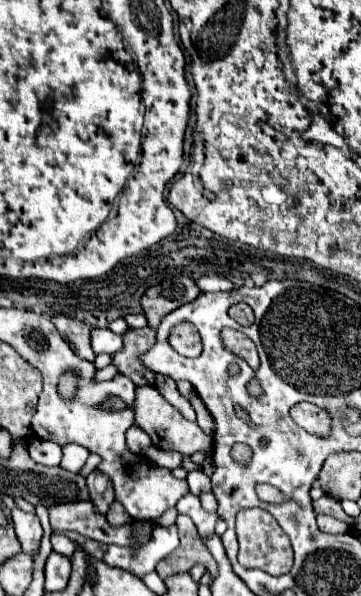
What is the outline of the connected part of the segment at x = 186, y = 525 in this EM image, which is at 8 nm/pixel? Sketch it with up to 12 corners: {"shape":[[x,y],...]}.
{"shape":[[179,515],[181,543],[155,569],[161,579],[203,563],[212,580],[218,565],[193,521]]}

